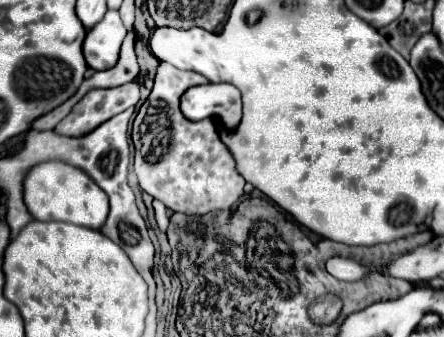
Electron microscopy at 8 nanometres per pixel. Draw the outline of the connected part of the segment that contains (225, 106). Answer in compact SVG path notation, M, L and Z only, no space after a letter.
M233 84L193 86L181 96L181 112L189 120L219 116L227 128L241 120L241 94Z

